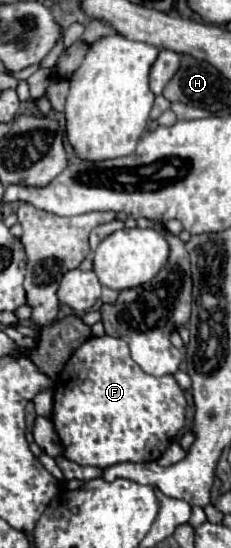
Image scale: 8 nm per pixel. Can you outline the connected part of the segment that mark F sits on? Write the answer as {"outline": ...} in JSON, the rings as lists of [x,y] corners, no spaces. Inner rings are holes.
{"outline":[[[88,337],[68,359],[54,383],[54,411],[52,423],[64,445],[64,457],[78,465],[110,467],[114,463],[156,461],[172,443],[176,433],[184,427],[186,397],[172,375],[154,377],[144,373],[130,357],[126,341],[120,337]]]}

